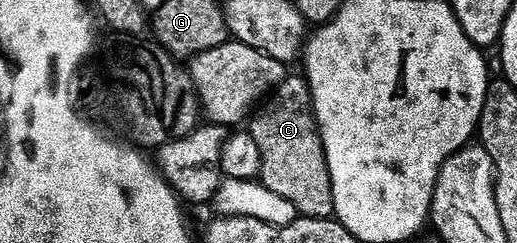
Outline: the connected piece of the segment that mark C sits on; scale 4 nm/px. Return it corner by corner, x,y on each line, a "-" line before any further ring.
297,80
297,84
285,82
276,88
269,95
272,97
268,96
259,105
260,113
256,112
251,117
250,131
262,154
259,179
266,190
286,198
287,202
295,206
301,217
331,220
336,215
334,190
320,127
316,121
316,111
312,105
312,91
308,89
307,80

